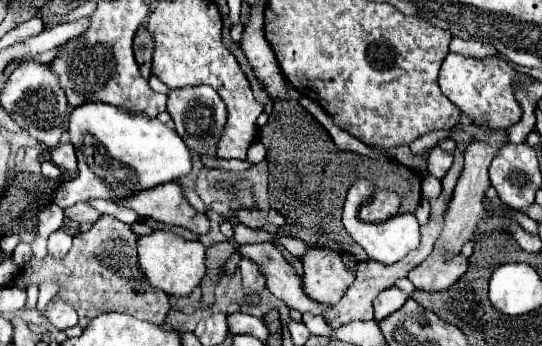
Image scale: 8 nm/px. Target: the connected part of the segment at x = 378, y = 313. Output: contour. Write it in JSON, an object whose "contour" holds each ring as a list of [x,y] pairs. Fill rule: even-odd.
{"contour":[[[396,286],[384,290],[384,292],[376,298],[376,302],[374,302],[374,320],[380,322],[380,320],[384,320],[386,316],[394,314],[396,310],[400,310],[400,308],[406,304],[406,300],[408,300],[408,296],[406,296],[400,288],[396,288]]]}

